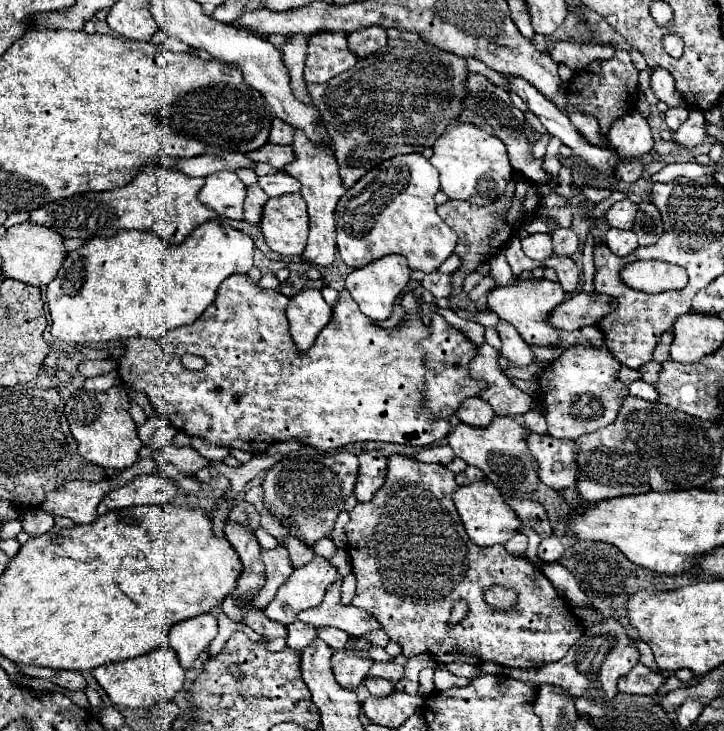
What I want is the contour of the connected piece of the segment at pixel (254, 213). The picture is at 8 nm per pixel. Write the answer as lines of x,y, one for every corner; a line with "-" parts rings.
250,185
244,201
244,221
250,225
258,225
262,219
266,201
268,201
268,195
260,189
260,185

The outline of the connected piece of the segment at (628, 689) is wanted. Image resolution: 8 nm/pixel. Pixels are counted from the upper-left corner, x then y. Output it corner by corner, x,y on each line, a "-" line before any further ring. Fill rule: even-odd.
638,663
626,677
618,679
618,691
630,695
654,695
654,691
664,683
664,677
642,663

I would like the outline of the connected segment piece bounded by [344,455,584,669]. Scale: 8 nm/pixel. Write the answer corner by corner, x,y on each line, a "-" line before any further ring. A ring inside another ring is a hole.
392,455
388,459
388,477
386,477
386,483
384,487
376,493
376,497
368,503
356,503
356,507
348,513
350,515
350,521
348,525
344,527
346,531
346,537
348,537
348,555
350,555
350,561
352,561
352,573
356,577
356,595
352,599
352,603
364,611
368,611
370,615
374,615
378,619
378,623
384,627
384,631
388,633
388,637
392,641
396,641
398,645
402,645
402,653
406,657
412,657
412,655
418,655
418,653
432,653
434,657
438,657
436,661
438,663
452,663
452,661
464,661
464,663
484,663
484,661
492,661
492,663
498,663
502,667
518,667
518,669
536,669
536,667
542,667
544,663
552,663
556,659
562,659
568,649
572,647
572,643
576,643
576,639
582,635
584,627
582,623
574,617
574,613
570,611
570,607
566,607
566,601
562,597
558,597
556,589
552,587
552,583
544,577
542,571
538,571
528,559
524,557
512,557
508,555
508,551
504,549
504,545
492,545
492,547
480,547
476,543
472,543
462,527
462,521
458,517
458,511
454,509
454,503
452,503
452,491
458,487
458,483
454,481
454,473
448,471
444,465
428,465
428,463
418,463
406,455
-
492,585
502,585
502,587
508,587
512,591
518,593
520,597
520,605
516,605
516,609
512,611
492,611
484,599
482,599
482,591
486,587
492,587
-
456,599
466,599
468,601
468,615
462,623
458,623
456,627
448,627
450,625
450,611
452,611
452,603

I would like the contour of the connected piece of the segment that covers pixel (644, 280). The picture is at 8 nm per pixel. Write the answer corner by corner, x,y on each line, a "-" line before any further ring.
656,259
628,263
620,271
620,279
628,287
644,293
662,293
668,289
682,287
682,283
688,283
686,271
682,267

